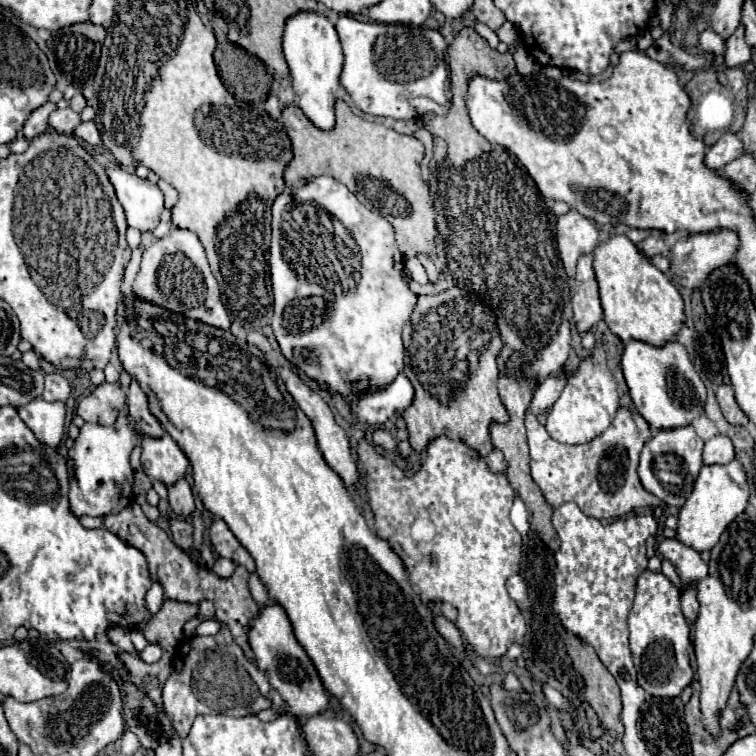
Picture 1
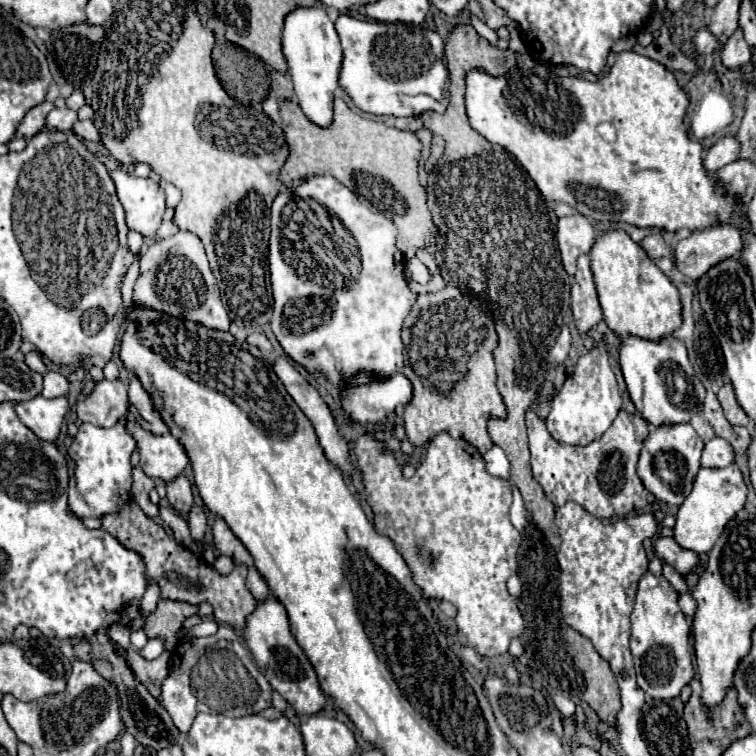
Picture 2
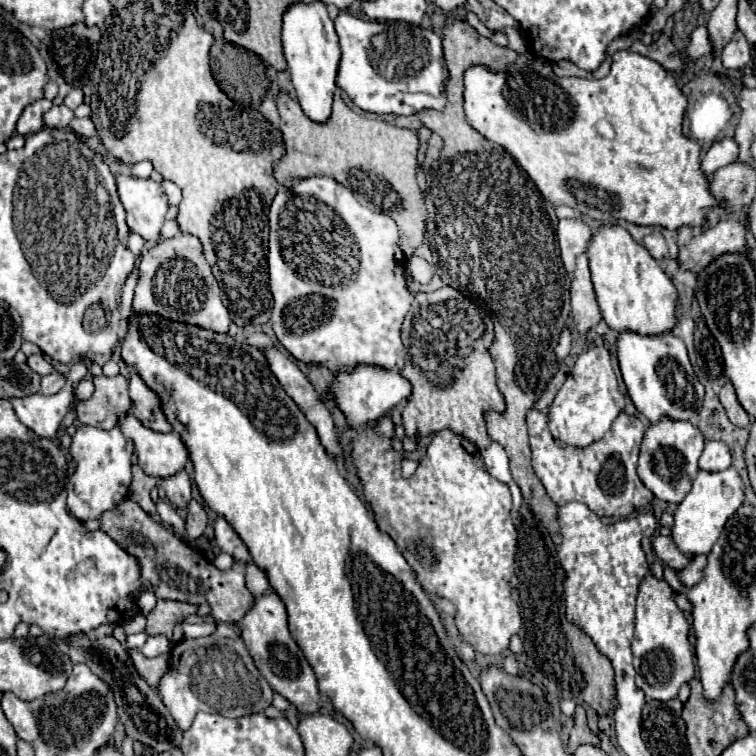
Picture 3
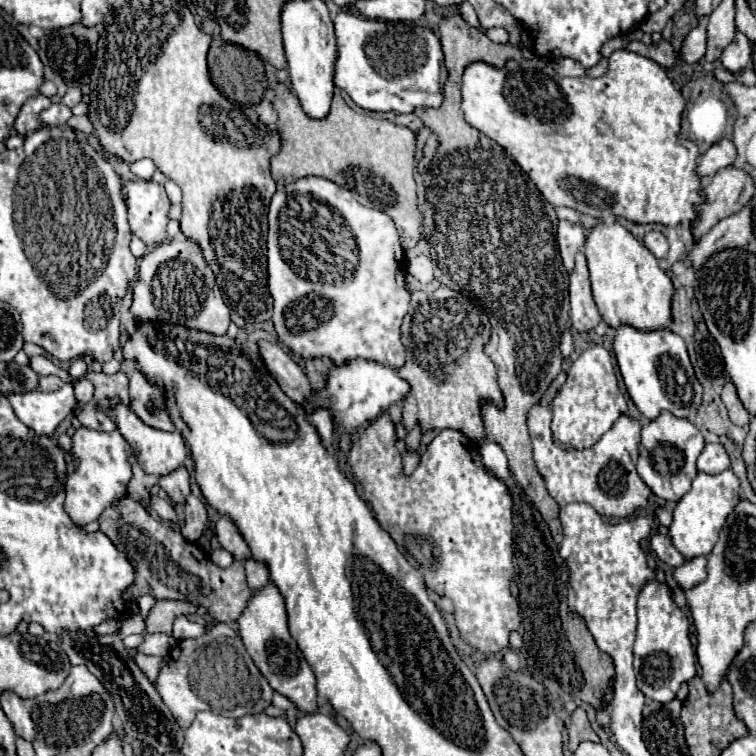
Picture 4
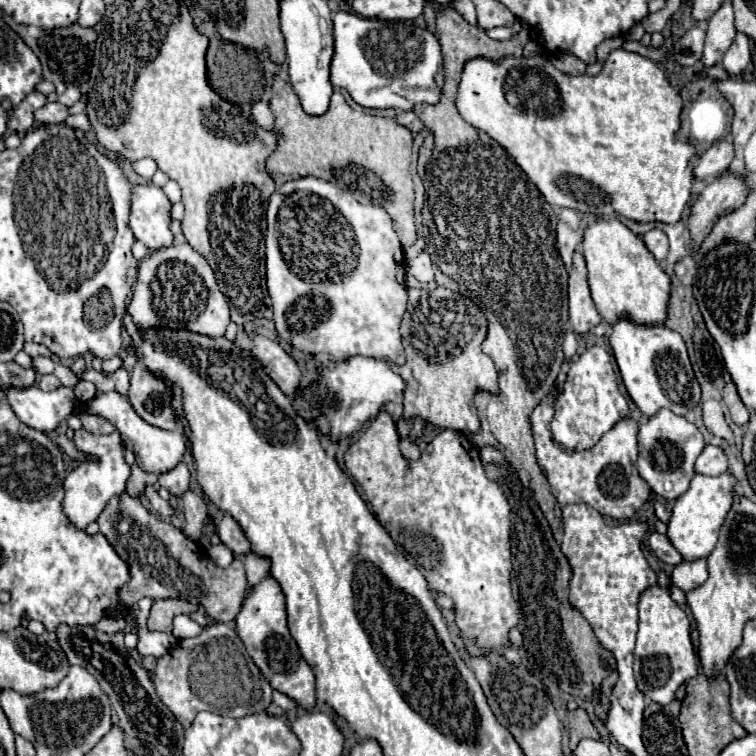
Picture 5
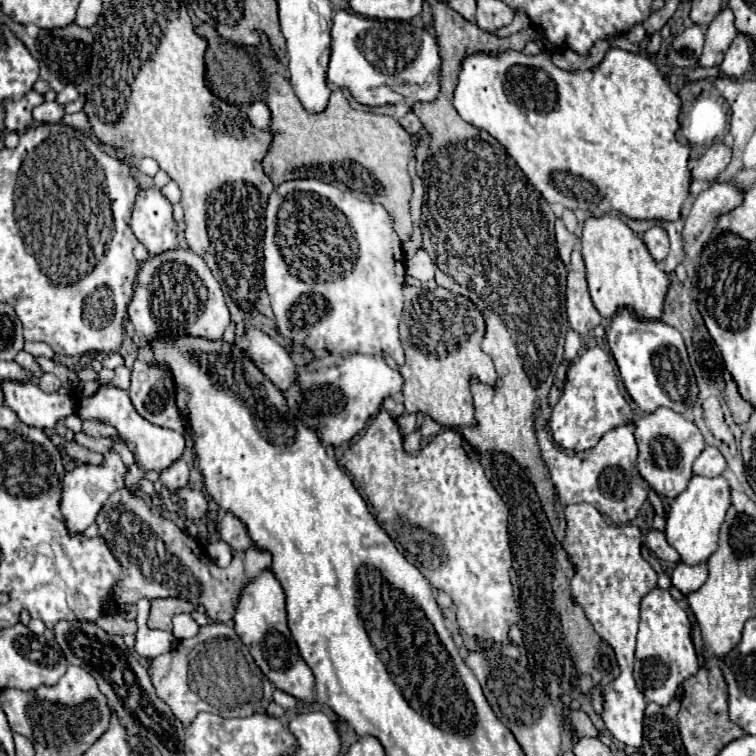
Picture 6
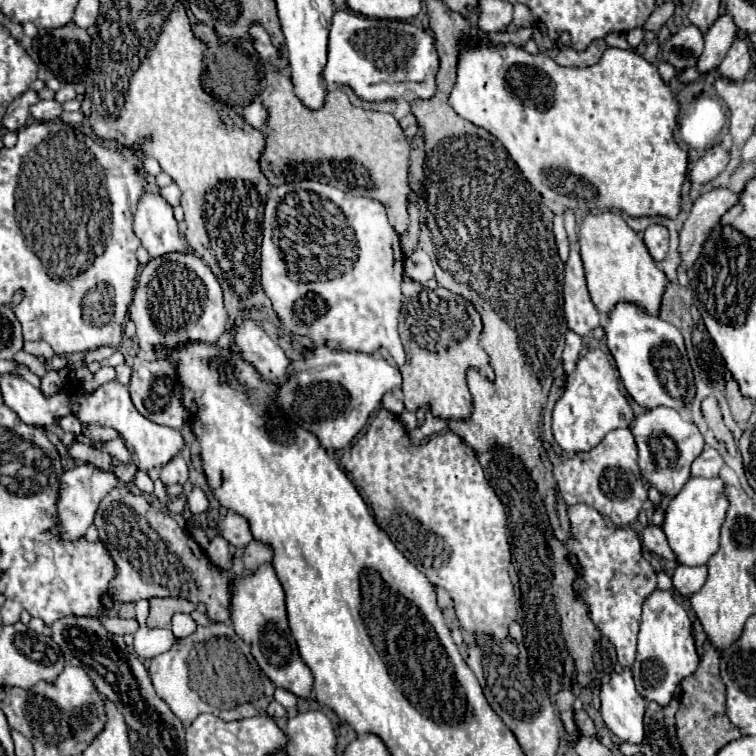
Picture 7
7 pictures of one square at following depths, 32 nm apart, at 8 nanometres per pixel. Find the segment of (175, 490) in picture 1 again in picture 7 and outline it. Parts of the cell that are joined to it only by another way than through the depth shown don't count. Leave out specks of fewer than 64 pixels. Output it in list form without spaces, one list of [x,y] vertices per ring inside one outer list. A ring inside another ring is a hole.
[[[174,456],[168,464],[164,464],[162,472],[160,472],[160,480],[168,486],[168,484],[184,484],[188,480],[188,466],[182,460],[182,456]]]

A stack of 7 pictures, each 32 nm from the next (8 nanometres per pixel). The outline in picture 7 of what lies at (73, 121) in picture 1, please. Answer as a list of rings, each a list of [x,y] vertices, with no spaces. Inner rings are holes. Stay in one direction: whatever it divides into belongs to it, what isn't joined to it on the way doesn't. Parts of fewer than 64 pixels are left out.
[[[40,100],[30,106],[30,116],[32,120],[38,120],[38,122],[58,118],[60,114],[62,114],[62,106],[56,100]]]

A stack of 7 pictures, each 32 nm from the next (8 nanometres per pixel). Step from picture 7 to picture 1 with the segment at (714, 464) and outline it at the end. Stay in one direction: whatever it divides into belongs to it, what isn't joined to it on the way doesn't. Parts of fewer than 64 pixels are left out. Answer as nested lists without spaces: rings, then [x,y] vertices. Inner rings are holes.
[[[714,436],[712,440],[708,440],[704,444],[704,454],[702,454],[704,466],[708,466],[708,464],[728,464],[728,460],[732,460],[732,458],[734,458],[734,446],[732,446],[730,438]]]

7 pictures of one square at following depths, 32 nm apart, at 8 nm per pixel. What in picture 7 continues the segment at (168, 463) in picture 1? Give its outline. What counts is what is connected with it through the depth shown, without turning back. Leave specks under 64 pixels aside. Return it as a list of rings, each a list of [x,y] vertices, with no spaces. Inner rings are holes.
[[[110,380],[102,386],[98,386],[94,392],[84,392],[78,386],[72,386],[72,388],[68,386],[64,390],[66,390],[66,396],[70,400],[72,414],[82,424],[98,424],[98,426],[114,428],[122,436],[122,440],[124,440],[124,444],[132,456],[132,464],[136,464],[136,468],[142,468],[142,470],[160,468],[166,462],[170,462],[180,452],[180,448],[184,444],[182,434],[178,430],[168,428],[168,426],[160,426],[160,424],[144,418],[136,410],[136,406],[132,404],[130,394],[128,394],[128,386],[120,384],[118,380]]]

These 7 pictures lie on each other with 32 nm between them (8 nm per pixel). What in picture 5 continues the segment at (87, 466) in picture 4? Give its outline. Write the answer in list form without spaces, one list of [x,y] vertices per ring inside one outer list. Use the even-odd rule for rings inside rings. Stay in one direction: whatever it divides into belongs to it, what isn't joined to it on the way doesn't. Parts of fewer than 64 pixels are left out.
[[[84,428],[78,430],[74,434],[74,442],[78,448],[82,448],[86,454],[94,454],[100,460],[98,462],[82,462],[78,468],[74,468],[72,472],[66,474],[64,478],[64,502],[62,502],[62,512],[66,514],[68,522],[78,528],[84,530],[88,524],[92,524],[98,514],[104,510],[106,502],[122,492],[126,488],[126,480],[130,476],[130,466],[124,462],[122,450],[124,450],[124,442],[120,438],[118,432],[108,434],[108,436],[94,436],[90,432],[86,432]]]

